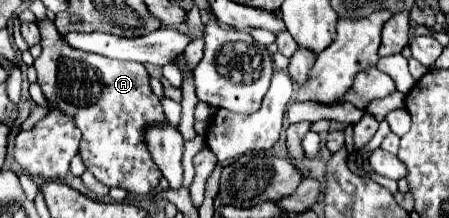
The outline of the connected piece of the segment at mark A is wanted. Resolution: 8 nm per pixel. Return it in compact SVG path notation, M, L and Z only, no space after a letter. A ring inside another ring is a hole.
M48 18L38 22L38 26L42 32L42 54L34 60L34 68L48 106L36 104L20 124L20 130L32 130L52 110L68 112L82 132L78 156L96 180L108 188L118 186L132 194L148 194L154 190L162 174L150 158L144 134L150 124L166 122L166 116L160 98L150 88L146 66L70 48Z

